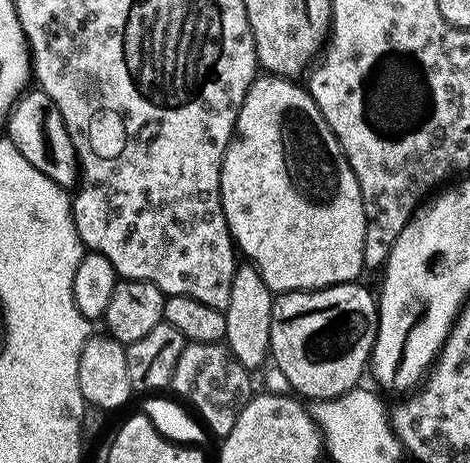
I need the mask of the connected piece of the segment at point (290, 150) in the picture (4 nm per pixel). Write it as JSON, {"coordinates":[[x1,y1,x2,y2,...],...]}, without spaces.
{"coordinates":[[262,74,254,79,249,86,249,92,245,98,245,104,239,109,237,129,232,141,229,143,227,153,223,157,223,169,221,170,221,200,223,201,223,213,227,217,229,232,233,235,236,250,246,260,256,264,258,273,263,281,274,293,286,291,314,291,320,287,330,287,340,283,351,283,358,278,360,271,366,270,363,249,365,248,365,210,363,209,363,197,359,189,359,181,323,113,317,108,317,103,309,95,300,82,289,77,279,75]]}

